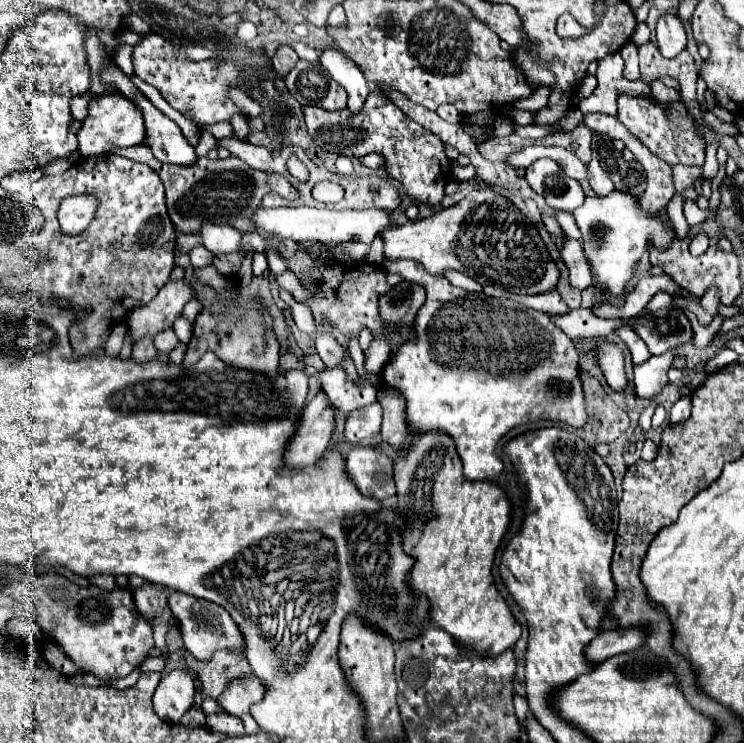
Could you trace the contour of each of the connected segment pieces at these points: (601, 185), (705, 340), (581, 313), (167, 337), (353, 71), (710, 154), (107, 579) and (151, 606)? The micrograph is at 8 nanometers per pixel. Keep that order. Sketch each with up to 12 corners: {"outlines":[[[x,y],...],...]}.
{"outlines":[[[597,158],[588,165],[588,182],[600,196],[615,190],[609,174]],[[683,310],[694,331],[694,345],[703,350],[712,344],[723,317],[718,315],[706,327],[694,314]],[[589,309],[548,314],[573,340],[607,336],[623,320],[598,318]],[[173,330],[159,332],[155,346],[161,354],[169,354],[177,346]],[[333,46],[319,62],[347,90],[353,112],[369,94],[367,80],[349,56]],[[717,146],[707,148],[701,180],[711,180],[717,174]],[[107,574],[87,576],[91,584],[113,590],[115,578]],[[145,582],[133,590],[139,612],[155,620],[167,606],[167,588]]]}

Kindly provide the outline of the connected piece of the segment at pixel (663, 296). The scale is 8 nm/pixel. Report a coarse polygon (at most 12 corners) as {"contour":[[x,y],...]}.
{"contour":[[657,292],[645,306],[653,312],[659,308],[675,308],[669,292]]}

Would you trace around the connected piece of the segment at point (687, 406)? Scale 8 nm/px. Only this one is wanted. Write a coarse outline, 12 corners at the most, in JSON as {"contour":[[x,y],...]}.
{"contour":[[683,396],[673,404],[669,422],[679,424],[691,414],[691,398]]}

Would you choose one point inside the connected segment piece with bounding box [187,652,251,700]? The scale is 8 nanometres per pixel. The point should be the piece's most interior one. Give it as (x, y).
(225, 665)

